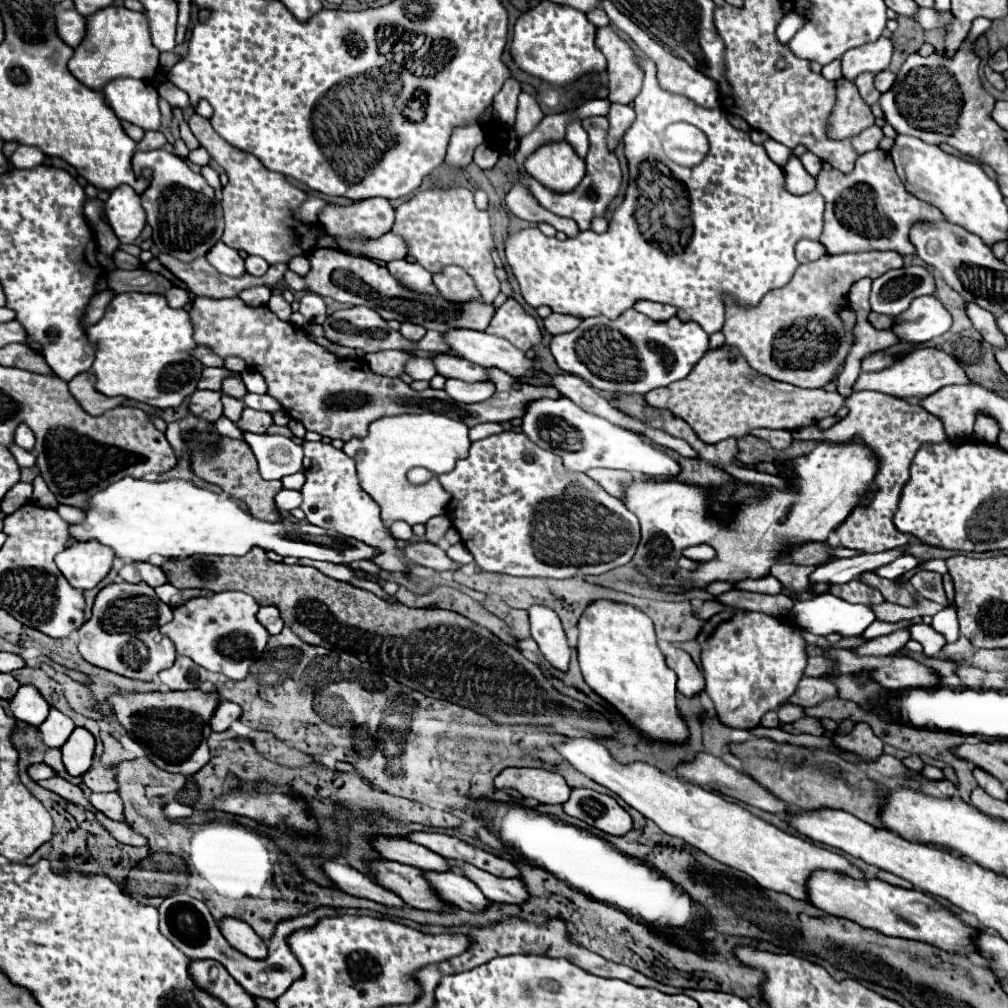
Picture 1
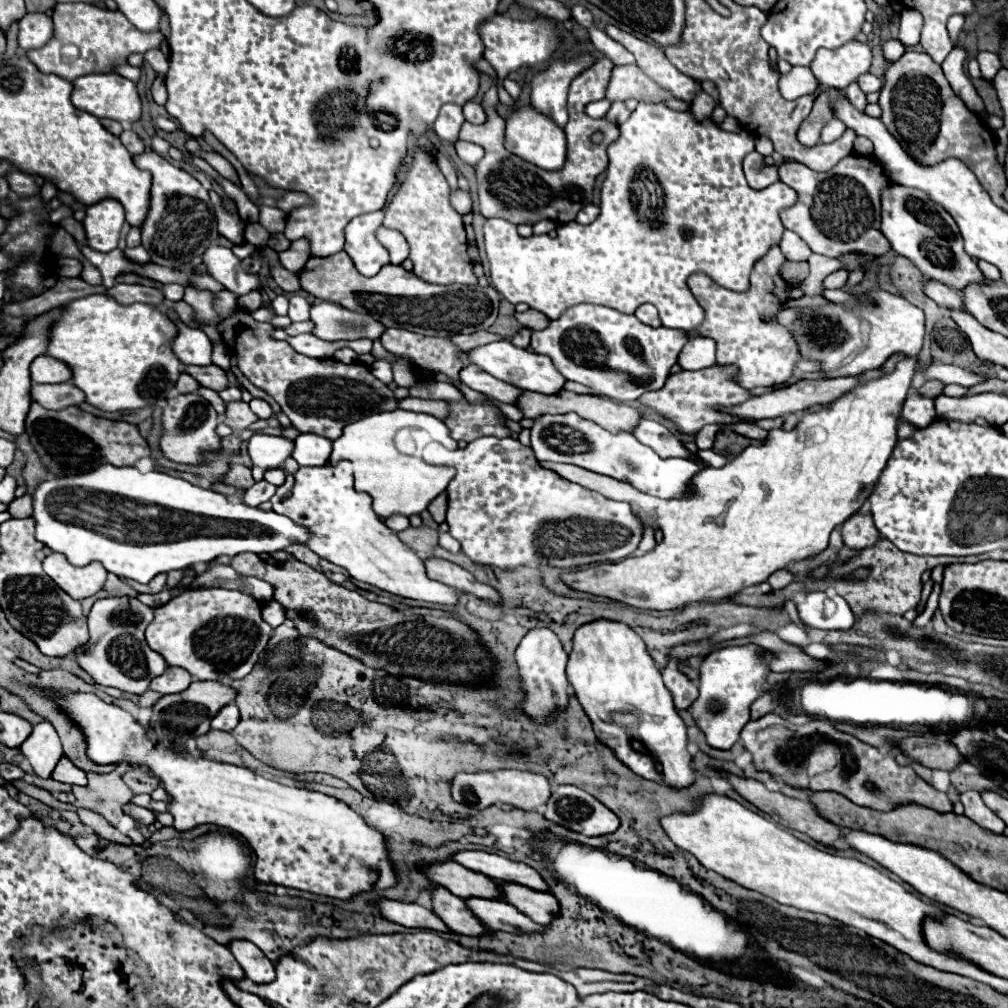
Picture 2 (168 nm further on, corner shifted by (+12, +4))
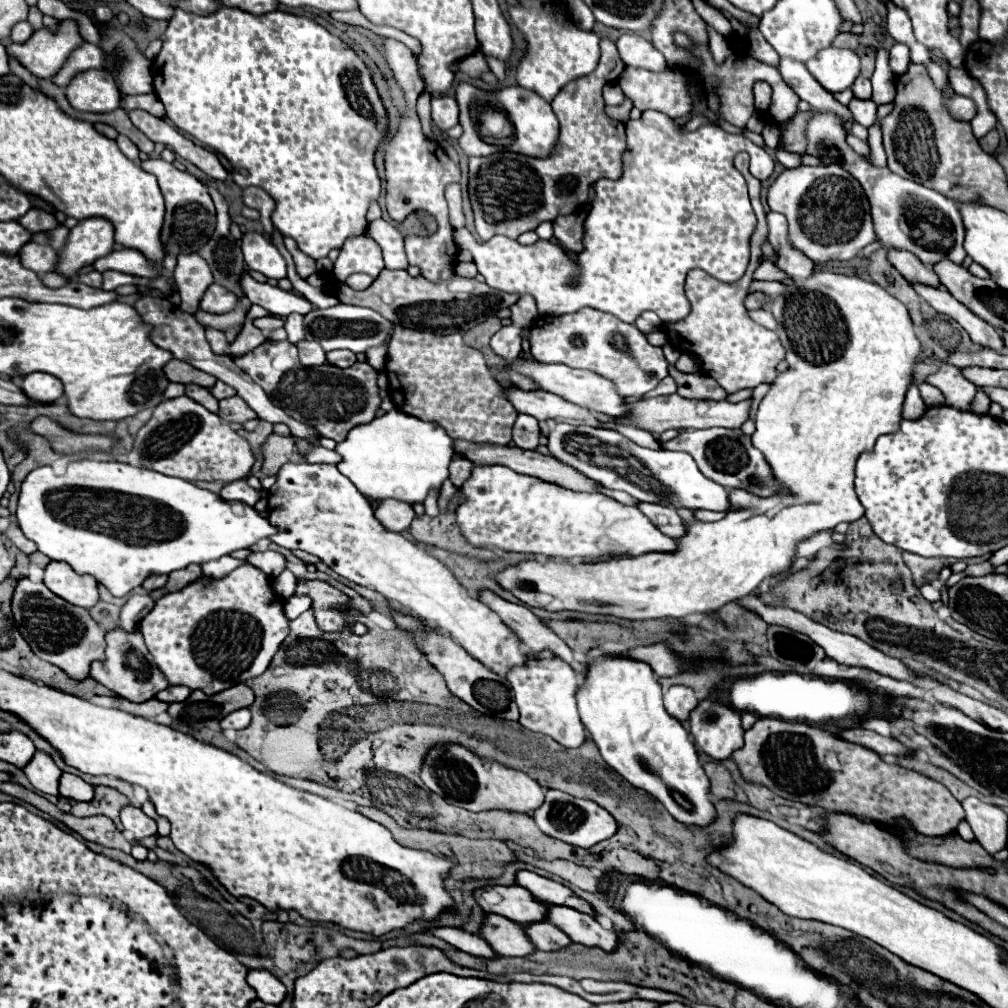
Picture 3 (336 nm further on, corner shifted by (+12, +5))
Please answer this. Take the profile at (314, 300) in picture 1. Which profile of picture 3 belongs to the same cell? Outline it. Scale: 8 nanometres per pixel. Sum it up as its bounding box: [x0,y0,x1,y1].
[284,314,304,344]

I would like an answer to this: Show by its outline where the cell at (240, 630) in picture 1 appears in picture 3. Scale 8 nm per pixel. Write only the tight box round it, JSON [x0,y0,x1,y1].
[142,564,288,694]

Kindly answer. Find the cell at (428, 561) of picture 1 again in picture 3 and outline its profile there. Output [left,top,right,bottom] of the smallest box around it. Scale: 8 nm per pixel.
[478,590,584,672]

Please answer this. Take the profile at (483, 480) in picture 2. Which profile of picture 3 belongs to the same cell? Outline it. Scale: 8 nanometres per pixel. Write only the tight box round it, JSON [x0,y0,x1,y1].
[456,464,676,558]

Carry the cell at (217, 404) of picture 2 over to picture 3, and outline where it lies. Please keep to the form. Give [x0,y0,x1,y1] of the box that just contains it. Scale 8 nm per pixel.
[186,384,218,412]

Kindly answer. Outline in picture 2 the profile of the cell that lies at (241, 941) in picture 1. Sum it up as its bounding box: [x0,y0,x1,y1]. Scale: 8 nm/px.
[232,941,276,983]

